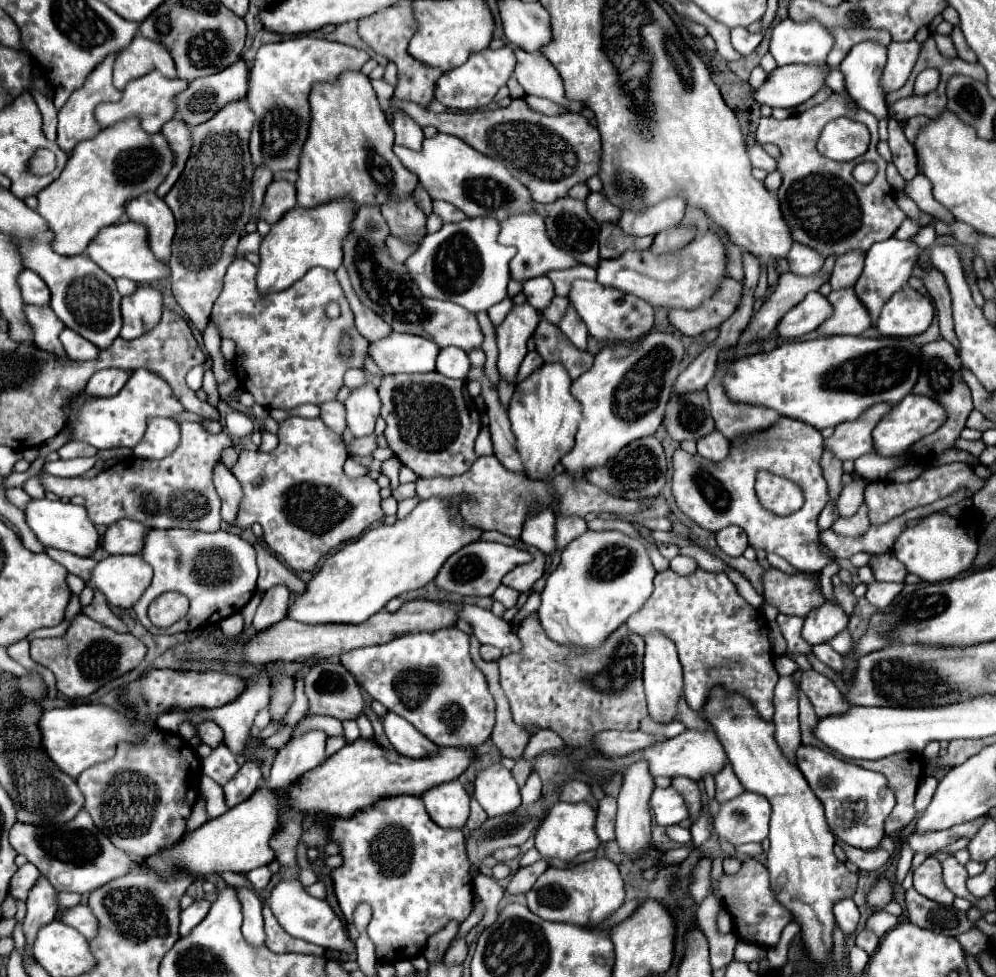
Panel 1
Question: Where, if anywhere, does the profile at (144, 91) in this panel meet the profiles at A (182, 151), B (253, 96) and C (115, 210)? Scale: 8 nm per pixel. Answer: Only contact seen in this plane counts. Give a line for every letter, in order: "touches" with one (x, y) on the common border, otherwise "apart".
A: touches (165, 122)
B: apart
C: touches (138, 122)

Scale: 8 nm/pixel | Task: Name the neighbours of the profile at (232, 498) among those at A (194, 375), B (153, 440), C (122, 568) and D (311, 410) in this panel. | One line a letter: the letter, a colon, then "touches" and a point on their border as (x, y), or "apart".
A: apart
B: apart
C: apart
D: apart

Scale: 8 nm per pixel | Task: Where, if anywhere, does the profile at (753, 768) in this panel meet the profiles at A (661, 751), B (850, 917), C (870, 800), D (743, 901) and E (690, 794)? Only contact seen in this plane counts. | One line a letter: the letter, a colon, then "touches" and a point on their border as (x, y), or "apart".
A: touches (720, 744)
B: touches (834, 903)
C: touches (818, 798)
D: touches (774, 891)
E: apart

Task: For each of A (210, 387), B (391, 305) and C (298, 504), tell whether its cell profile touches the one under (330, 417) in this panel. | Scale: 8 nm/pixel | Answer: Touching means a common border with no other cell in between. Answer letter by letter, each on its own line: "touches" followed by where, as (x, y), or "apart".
A: apart
B: apart
C: touches (328, 427)

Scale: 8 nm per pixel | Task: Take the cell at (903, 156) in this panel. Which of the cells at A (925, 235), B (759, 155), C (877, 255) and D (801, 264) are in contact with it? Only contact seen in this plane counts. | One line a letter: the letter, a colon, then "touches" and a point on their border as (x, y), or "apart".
A: apart
B: apart
C: apart
D: apart

